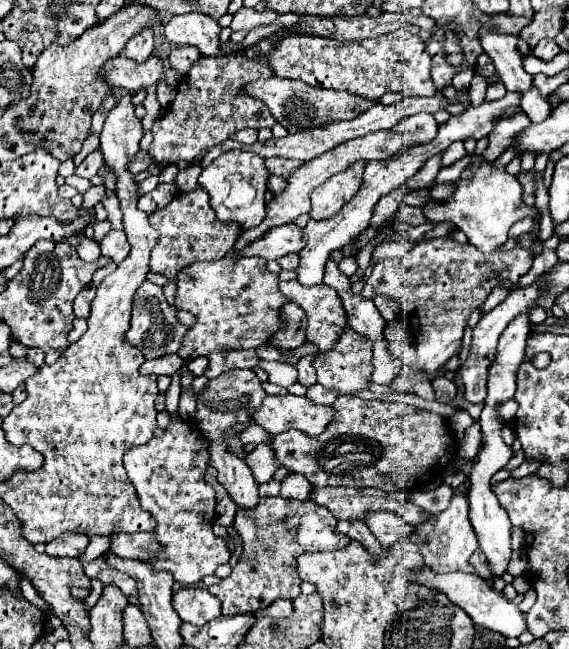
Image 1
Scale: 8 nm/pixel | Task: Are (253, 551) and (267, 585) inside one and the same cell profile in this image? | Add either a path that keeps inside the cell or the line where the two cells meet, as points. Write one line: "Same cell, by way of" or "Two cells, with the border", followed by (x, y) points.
Same cell, by way of (260, 568)

